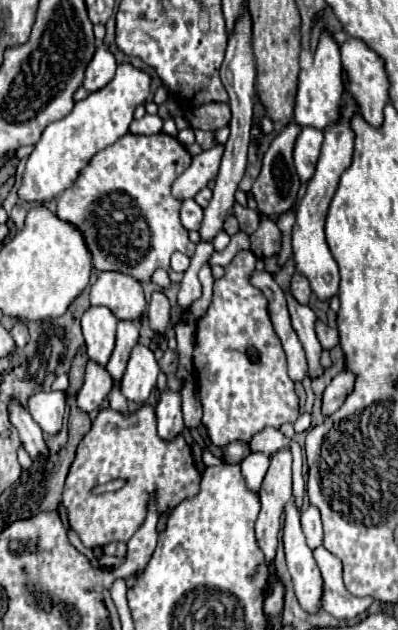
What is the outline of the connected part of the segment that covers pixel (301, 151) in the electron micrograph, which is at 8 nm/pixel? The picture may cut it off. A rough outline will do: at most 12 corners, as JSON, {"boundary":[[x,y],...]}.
{"boundary":[[303,127],[295,141],[295,169],[301,183],[315,173],[323,133]]}

